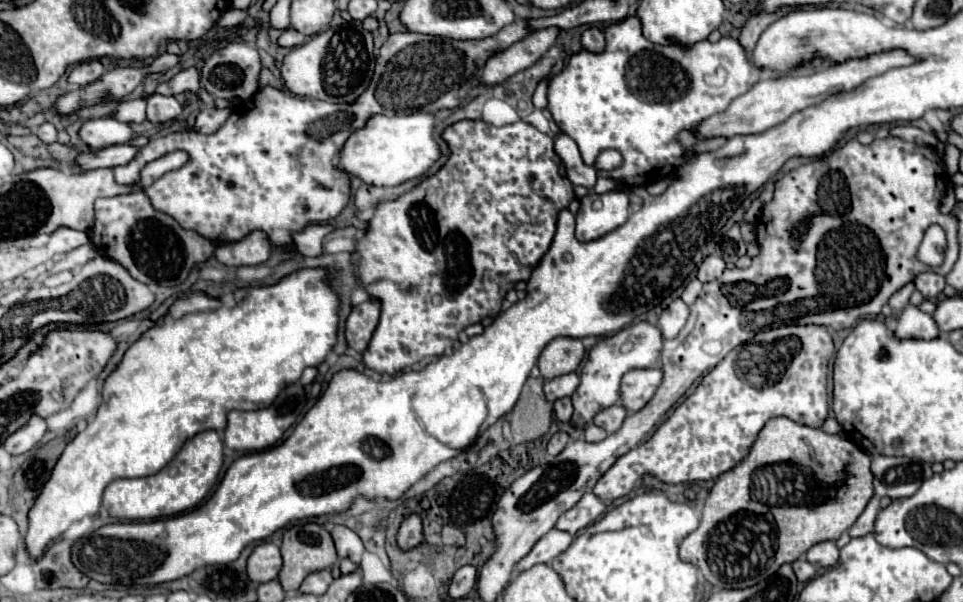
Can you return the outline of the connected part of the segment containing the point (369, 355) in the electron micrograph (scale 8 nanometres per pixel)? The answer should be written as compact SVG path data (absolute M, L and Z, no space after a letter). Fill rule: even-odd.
M483 120L477 122L457 122L453 126L449 126L443 132L443 138L447 140L449 148L451 148L451 158L447 160L447 164L431 178L423 180L419 186L415 186L413 190L405 192L399 200L395 202L381 202L373 220L369 222L369 230L367 236L357 240L355 250L361 254L361 266L359 266L359 278L361 284L369 290L371 298L381 300L381 320L377 330L373 332L367 350L363 352L363 364L379 374L389 374L395 376L397 372L411 368L413 364L421 362L427 356L441 356L445 354L445 350L449 350L453 346L453 342L457 340L459 332L463 332L467 326L481 322L487 316L497 316L501 312L499 306L499 290L501 290L501 302L505 300L505 294L519 282L519 280L529 280L533 268L539 264L539 260L543 258L543 254L549 250L549 244L553 240L555 234L555 224L557 224L557 214L561 208L567 208L569 202L573 200L573 184L563 178L559 174L559 166L561 160L557 158L555 150L553 150L553 138L539 132L535 126L519 120L515 124L507 124L507 126L493 126L487 124ZM433 296L439 296L443 302L443 318L437 320L437 316L433 318L431 306L433 306Z

